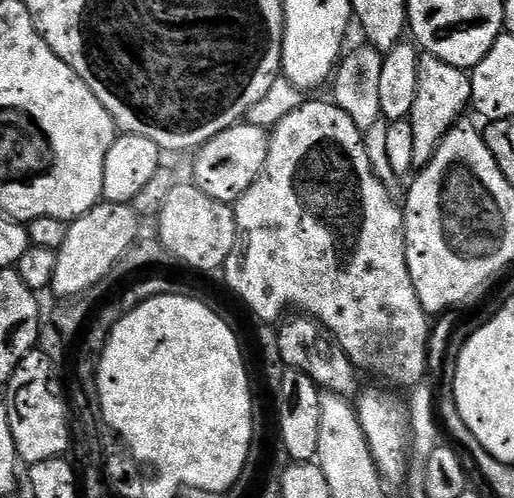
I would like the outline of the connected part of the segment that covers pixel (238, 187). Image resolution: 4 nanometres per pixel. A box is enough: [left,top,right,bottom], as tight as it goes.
[191,122,270,205]

